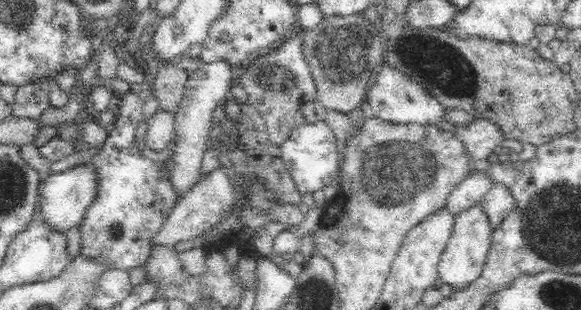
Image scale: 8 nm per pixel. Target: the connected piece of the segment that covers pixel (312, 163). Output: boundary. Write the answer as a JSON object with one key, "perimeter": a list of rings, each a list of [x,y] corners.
{"perimeter":[[[324,121],[294,127],[286,140],[279,144],[279,149],[285,166],[285,174],[290,176],[300,194],[312,194],[315,191],[322,191],[324,186],[337,184],[338,146],[335,133]]]}

